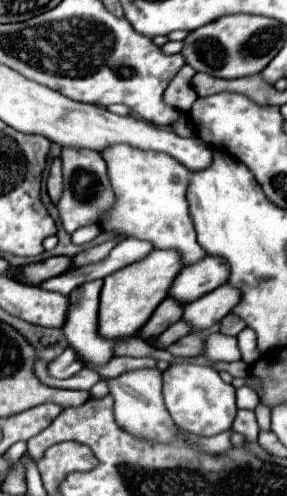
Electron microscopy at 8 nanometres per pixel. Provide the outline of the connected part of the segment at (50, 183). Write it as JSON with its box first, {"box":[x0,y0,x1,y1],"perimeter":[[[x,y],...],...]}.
{"box":[47,158,63,204],"perimeter":[[[53,158],[49,176],[47,176],[47,192],[53,204],[59,202],[61,192],[63,192],[63,170],[61,170],[61,158]]]}

